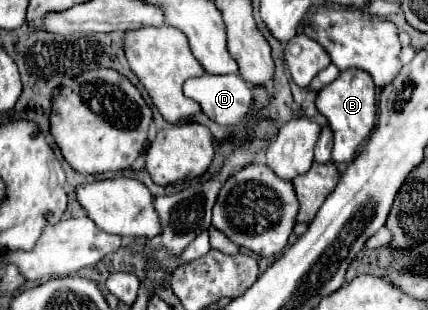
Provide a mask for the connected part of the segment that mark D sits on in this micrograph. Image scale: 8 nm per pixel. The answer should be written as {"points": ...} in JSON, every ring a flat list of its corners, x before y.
{"points":[[202,74,184,82,184,96,196,100,202,112,218,124,238,124,250,110,250,84,238,74]]}

